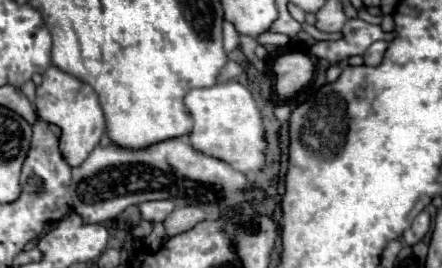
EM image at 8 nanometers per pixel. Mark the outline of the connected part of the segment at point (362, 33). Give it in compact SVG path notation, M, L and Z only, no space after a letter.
M348 20L342 28L342 38L334 42L316 42L310 52L330 64L346 60L350 56L362 56L368 46L376 40L394 40L396 32L384 32L376 24L368 24L364 20Z

